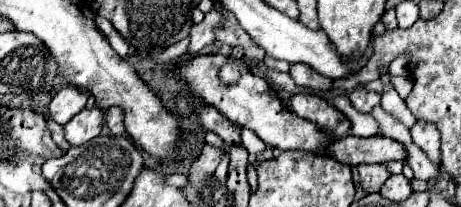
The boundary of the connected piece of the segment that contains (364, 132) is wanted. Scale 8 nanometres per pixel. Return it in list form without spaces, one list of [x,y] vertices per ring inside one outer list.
[[[342,94],[342,96],[336,96],[332,100],[334,108],[338,108],[348,120],[350,120],[350,134],[352,136],[360,136],[360,138],[368,138],[368,136],[376,136],[380,134],[380,126],[376,120],[372,120],[370,114],[362,114],[358,112],[350,102],[348,98]]]

